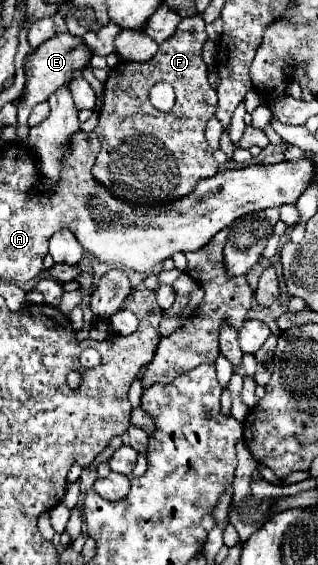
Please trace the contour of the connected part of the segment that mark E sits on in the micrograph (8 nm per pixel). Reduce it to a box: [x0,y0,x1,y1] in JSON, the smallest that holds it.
[16,32,93,147]

